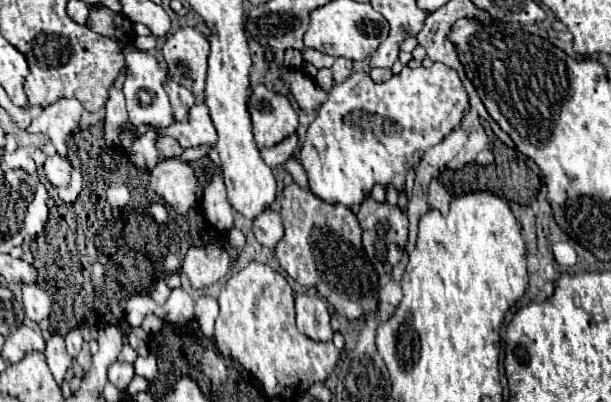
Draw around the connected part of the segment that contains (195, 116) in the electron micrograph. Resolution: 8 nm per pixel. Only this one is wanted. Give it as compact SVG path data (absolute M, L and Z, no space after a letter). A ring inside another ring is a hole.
M201 102L191 106L187 122L173 122L165 130L161 130L161 134L173 136L175 140L179 140L179 144L183 148L193 148L193 146L201 146L201 144L215 146L215 140L217 140L215 126L211 124L207 106Z

